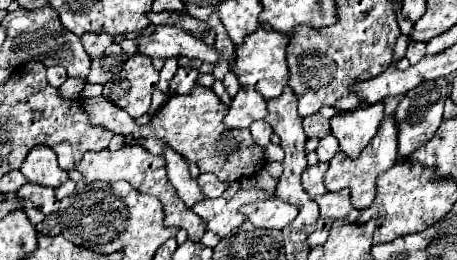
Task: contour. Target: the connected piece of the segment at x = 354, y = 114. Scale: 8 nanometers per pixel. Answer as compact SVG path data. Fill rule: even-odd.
M378 102L368 108L356 108L348 114L338 114L330 118L332 136L340 142L340 150L356 160L362 148L372 140L380 122L384 118L384 106Z

